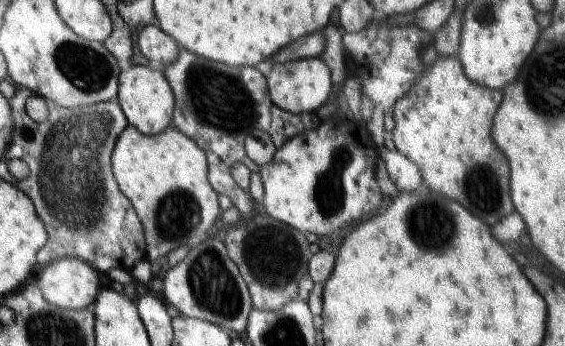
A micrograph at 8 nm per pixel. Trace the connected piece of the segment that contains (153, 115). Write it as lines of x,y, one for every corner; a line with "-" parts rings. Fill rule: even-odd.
132,65
119,75
119,106
126,121
145,136
162,133
166,128
172,127
172,118
175,108
175,95
165,78
164,73
155,71
144,65

